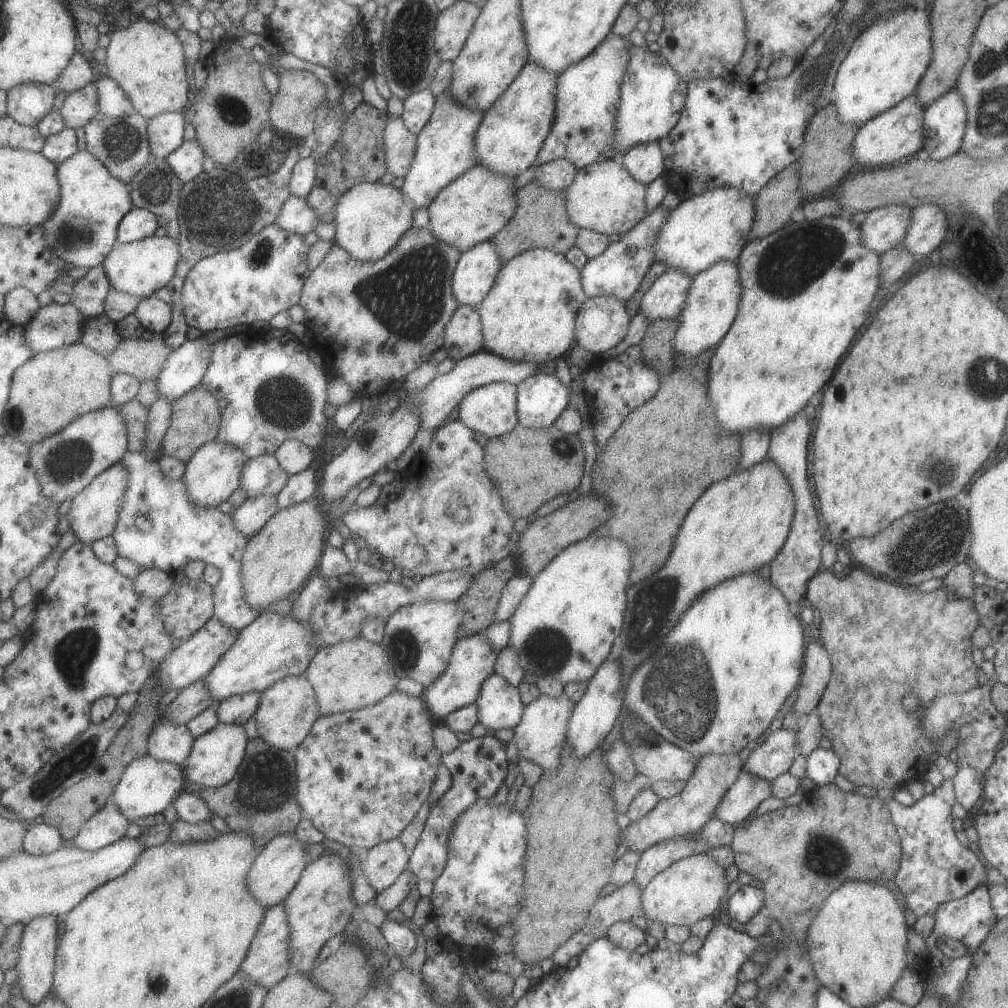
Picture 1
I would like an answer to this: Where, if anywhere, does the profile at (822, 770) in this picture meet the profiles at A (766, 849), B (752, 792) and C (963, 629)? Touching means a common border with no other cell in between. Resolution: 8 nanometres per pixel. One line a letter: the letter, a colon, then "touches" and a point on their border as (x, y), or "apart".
A: touches (821, 784)
B: apart
C: touches (838, 757)

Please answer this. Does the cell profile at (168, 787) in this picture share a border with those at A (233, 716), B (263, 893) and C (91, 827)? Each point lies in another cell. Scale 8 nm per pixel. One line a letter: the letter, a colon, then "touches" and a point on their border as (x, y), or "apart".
A: apart
B: apart
C: touches (120, 810)

